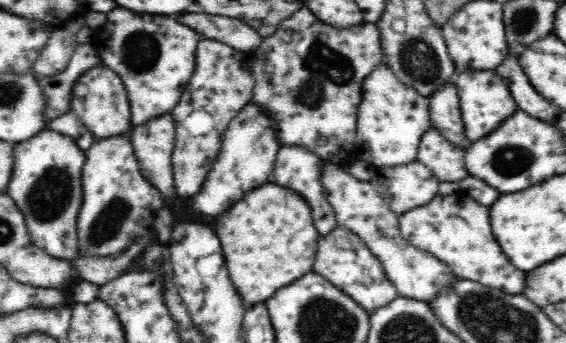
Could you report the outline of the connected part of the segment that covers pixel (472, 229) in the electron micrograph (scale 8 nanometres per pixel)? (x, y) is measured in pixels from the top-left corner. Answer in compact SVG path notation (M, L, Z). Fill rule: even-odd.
M439 193L428 203L417 206L399 216L399 229L402 237L421 251L429 252L440 259L446 266L452 268L455 276L466 280L475 280L492 288L509 291L510 294L522 295L526 272L516 268L500 250L492 227L490 226L490 210L478 204L472 198L458 198L458 194L440 195Z

